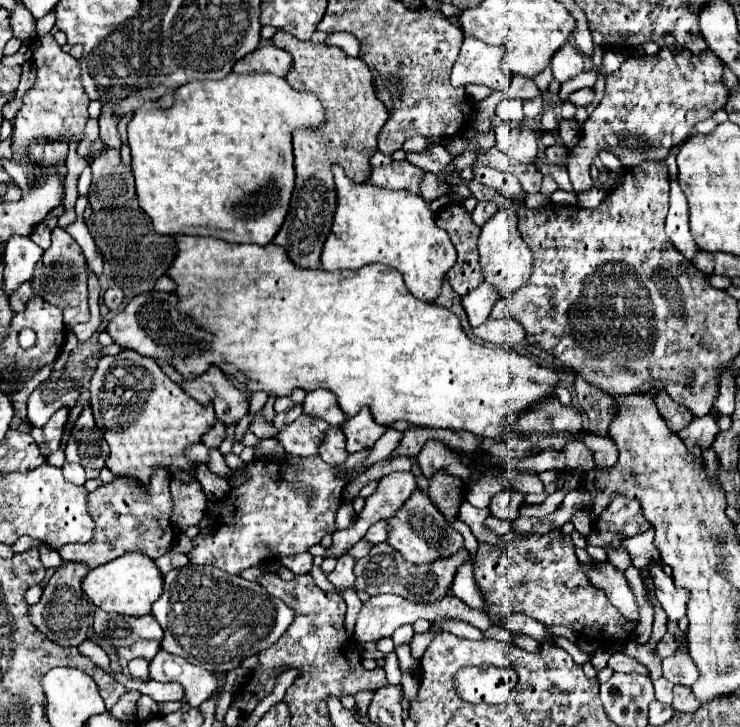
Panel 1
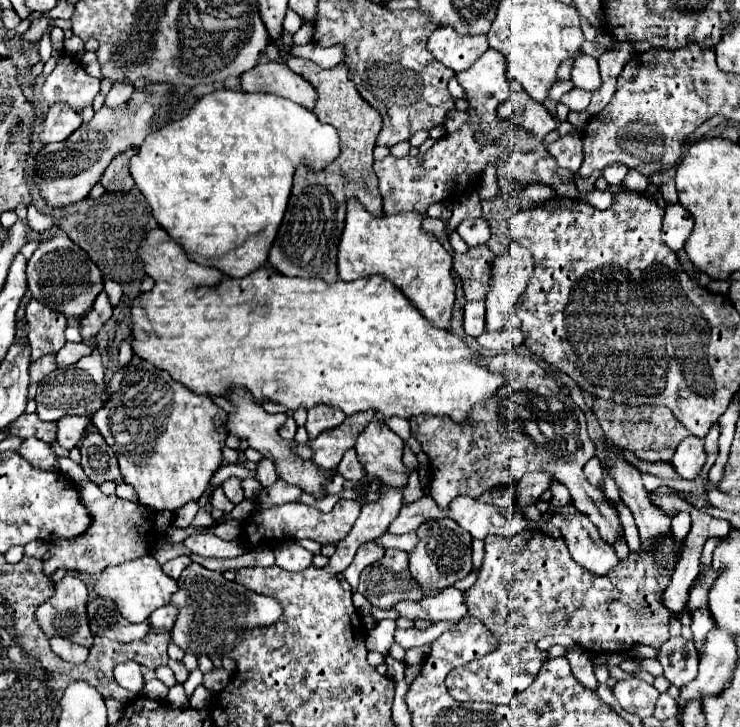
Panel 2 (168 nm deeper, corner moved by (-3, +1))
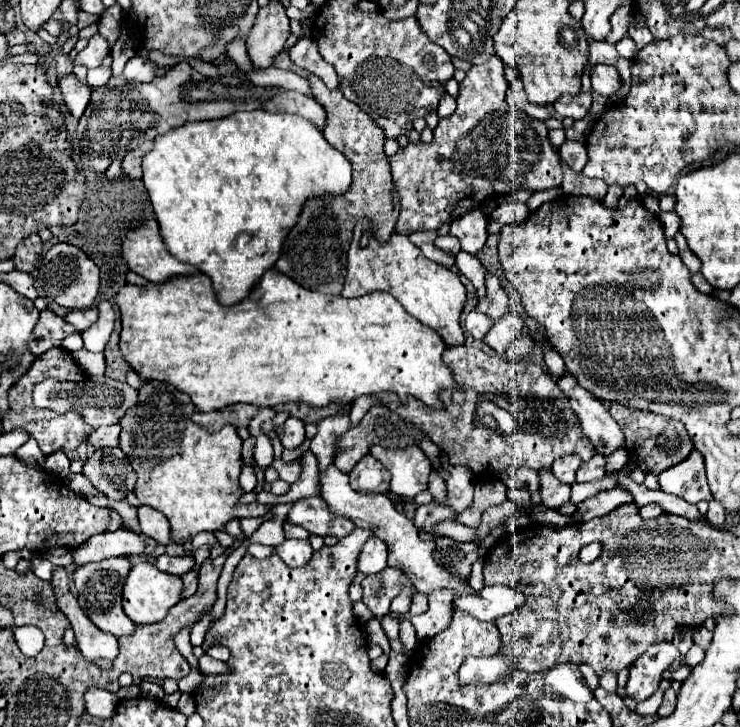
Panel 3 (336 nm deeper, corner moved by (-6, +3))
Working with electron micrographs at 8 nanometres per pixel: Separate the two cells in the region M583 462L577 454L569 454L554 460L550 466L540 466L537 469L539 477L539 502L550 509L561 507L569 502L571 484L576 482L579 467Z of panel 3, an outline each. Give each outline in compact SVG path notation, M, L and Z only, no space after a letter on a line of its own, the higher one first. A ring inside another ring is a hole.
M572 453L554 460L549 467L558 480L562 480L562 482L571 485L573 482L576 482L576 475L578 475L582 462L581 456Z
M540 466L537 469L539 477L539 502L550 509L561 507L569 502L571 485L558 480L549 466Z

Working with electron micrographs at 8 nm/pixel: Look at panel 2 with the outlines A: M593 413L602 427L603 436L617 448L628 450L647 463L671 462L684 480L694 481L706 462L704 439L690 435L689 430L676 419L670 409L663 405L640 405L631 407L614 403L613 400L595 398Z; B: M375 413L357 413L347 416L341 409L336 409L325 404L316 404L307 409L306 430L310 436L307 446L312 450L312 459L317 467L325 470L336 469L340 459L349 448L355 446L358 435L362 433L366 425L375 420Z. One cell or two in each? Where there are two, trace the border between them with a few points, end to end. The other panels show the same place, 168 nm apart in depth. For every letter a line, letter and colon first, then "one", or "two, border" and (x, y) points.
A: two, border (689, 435), (675, 448), (671, 461)
B: two, border (346, 415), (338, 425), (318, 432), (310, 439)

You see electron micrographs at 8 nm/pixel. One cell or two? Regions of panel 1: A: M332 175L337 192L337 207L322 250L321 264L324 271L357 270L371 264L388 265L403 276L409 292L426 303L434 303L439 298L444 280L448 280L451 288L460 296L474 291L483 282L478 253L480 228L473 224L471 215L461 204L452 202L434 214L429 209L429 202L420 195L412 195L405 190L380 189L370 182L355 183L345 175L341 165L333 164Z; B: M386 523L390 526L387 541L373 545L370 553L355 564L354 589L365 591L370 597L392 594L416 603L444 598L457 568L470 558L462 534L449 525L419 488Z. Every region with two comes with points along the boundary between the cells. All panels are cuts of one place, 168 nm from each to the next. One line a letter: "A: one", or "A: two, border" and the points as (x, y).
A: two, border (435, 214), (434, 222), (448, 235), (456, 254), (455, 261), (446, 272), (446, 279)
B: two, border (386, 541), (408, 562), (413, 563), (430, 563), (438, 558), (448, 557), (463, 548)

